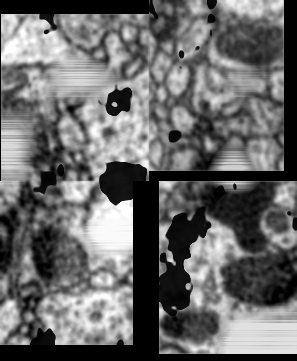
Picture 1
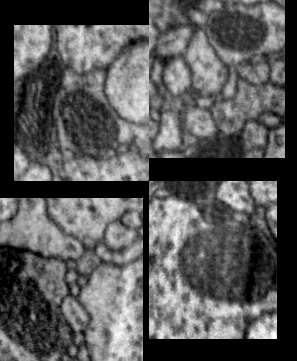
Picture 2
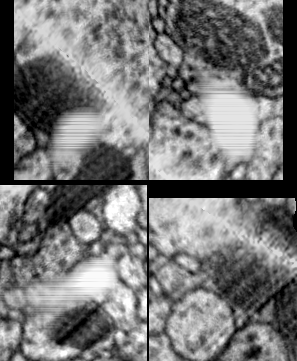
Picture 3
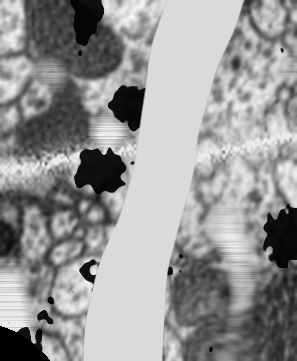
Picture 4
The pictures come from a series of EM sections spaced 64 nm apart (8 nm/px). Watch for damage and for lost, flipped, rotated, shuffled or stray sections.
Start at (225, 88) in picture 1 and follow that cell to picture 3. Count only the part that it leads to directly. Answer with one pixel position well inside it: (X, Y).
(255, 360)

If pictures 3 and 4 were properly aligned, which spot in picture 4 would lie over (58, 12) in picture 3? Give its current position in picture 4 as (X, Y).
(131, 6)

